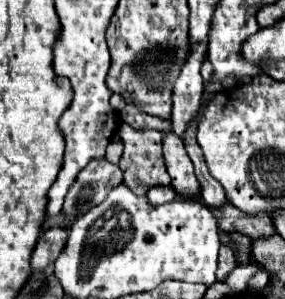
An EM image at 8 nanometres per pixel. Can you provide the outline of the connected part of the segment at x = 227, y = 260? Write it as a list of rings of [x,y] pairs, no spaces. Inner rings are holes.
[[[221,246],[219,250],[219,270],[215,272],[217,274],[217,282],[225,282],[225,278],[229,276],[229,272],[237,266],[237,260],[235,260],[235,254],[231,248],[227,246]]]

